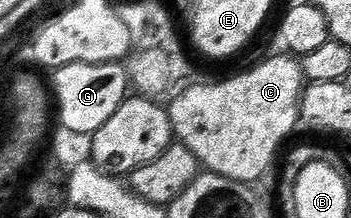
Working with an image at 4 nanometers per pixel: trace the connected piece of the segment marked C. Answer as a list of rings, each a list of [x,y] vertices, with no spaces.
[[[284,56],[273,57],[230,81],[217,81],[214,85],[190,84],[172,98],[173,106],[168,106],[167,112],[176,140],[186,145],[208,172],[218,173],[232,181],[257,183],[272,167],[277,152],[279,157],[281,144],[292,135],[293,128],[298,128],[301,99],[307,84],[302,62],[296,56]]]

